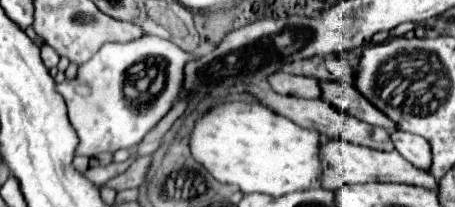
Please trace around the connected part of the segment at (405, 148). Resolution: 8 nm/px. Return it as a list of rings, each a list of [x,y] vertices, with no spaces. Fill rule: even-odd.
[[[392,130],[390,132],[390,138],[394,142],[394,148],[412,164],[416,164],[418,168],[424,168],[428,170],[430,168],[430,144],[416,136],[416,134],[410,134],[410,132],[400,132],[400,130]]]

